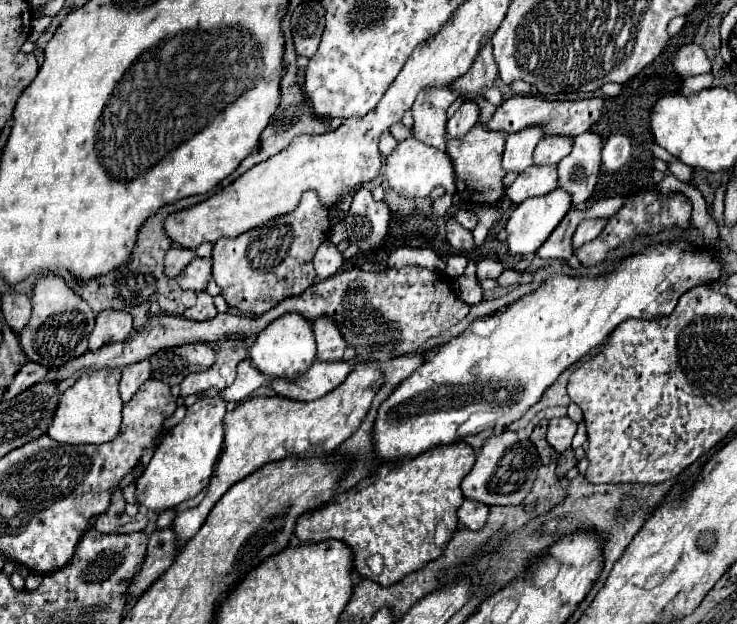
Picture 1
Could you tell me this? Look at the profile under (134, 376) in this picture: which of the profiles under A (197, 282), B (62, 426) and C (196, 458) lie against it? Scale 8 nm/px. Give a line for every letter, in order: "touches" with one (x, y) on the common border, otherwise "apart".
A: apart
B: touches (118, 387)
C: apart

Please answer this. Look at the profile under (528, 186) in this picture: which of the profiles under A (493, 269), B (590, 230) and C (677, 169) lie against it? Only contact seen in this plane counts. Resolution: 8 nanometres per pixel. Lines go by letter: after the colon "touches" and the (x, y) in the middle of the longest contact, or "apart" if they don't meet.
A: apart
B: apart
C: apart

